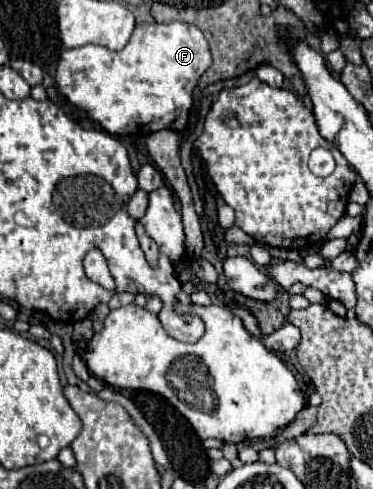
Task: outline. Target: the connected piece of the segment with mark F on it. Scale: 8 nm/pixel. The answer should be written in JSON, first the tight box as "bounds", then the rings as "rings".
{"bounds":[57,23,211,135],"rings":[[[147,23],[137,25],[129,43],[121,51],[111,51],[101,45],[83,45],[77,49],[65,49],[57,65],[59,91],[79,109],[83,109],[93,121],[97,121],[111,135],[149,135],[153,131],[171,129],[183,131],[193,107],[193,89],[199,77],[211,67],[209,43],[201,29],[191,23]]]}

